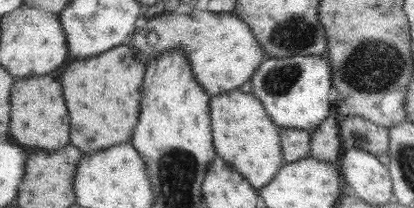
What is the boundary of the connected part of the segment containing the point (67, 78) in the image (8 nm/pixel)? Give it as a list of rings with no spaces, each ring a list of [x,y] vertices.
[[[117,45],[64,67],[63,96],[70,115],[70,143],[88,154],[126,143],[137,124],[148,61],[142,63],[130,45]]]

